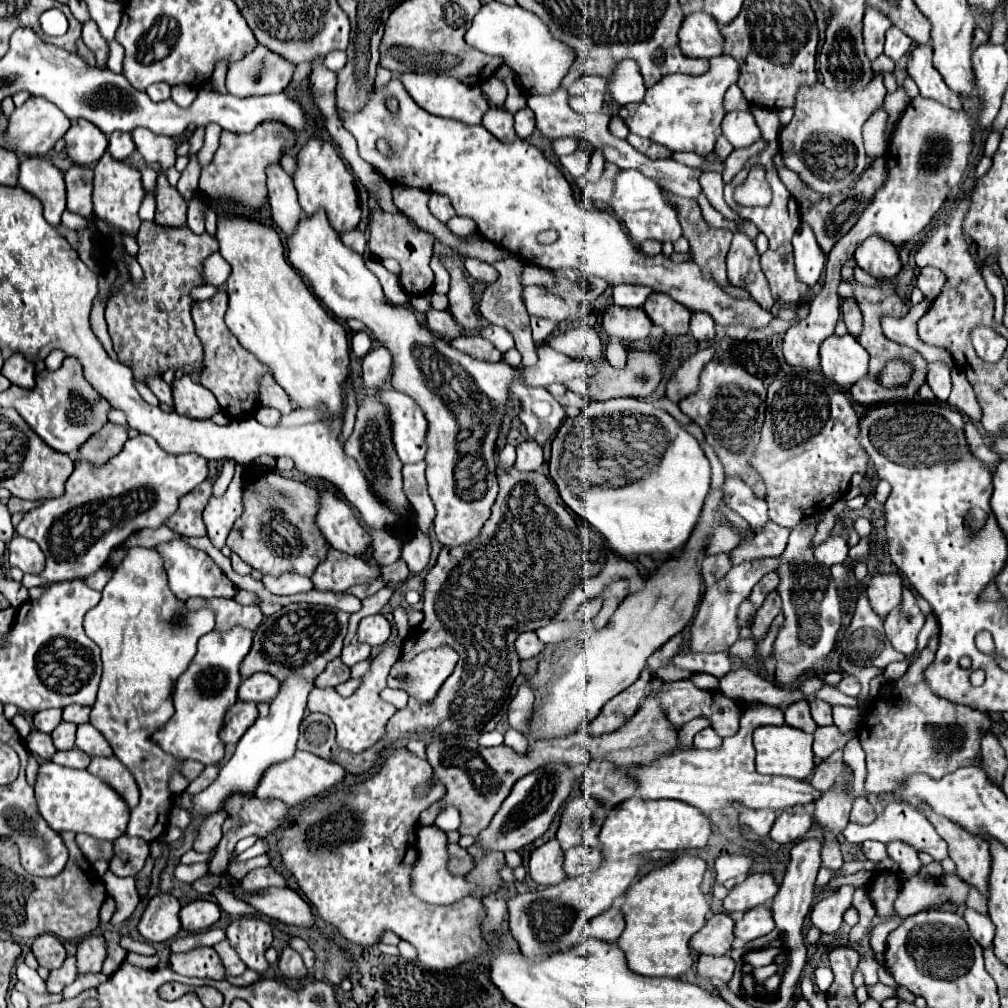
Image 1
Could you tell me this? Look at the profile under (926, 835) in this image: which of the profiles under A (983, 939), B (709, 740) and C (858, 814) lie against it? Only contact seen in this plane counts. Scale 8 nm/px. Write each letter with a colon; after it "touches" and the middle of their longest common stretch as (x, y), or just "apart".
A: apart
B: apart
C: touches (864, 824)

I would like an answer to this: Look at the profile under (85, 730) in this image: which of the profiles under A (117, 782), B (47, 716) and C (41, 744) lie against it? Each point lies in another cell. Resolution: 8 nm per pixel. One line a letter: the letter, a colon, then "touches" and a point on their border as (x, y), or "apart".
A: touches (102, 757)
B: apart
C: apart

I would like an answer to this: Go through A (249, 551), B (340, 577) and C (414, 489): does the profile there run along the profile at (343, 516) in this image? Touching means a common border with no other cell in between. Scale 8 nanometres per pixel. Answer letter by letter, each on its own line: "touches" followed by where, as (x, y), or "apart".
A: touches (317, 522)
B: touches (345, 552)
C: apart

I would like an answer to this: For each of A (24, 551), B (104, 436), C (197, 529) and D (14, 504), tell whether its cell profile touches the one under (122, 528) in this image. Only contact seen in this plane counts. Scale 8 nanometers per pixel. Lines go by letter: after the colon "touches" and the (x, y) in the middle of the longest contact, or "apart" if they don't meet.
A: touches (39, 547)
B: touches (106, 461)
C: touches (184, 495)
D: touches (34, 507)

